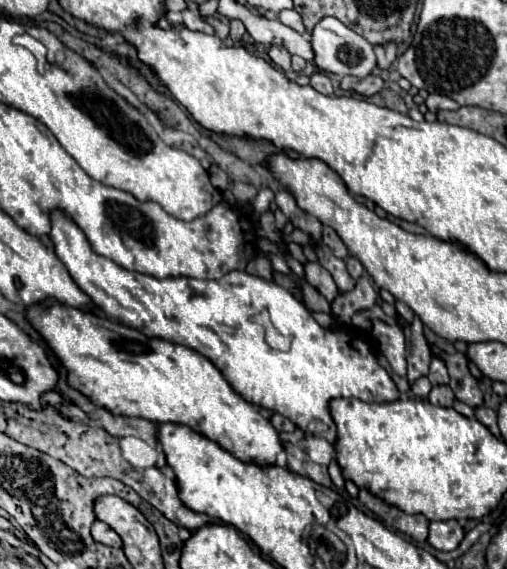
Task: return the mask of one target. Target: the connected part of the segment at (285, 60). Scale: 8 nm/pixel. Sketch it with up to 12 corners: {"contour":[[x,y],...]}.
{"contour":[[270,47],[268,57],[278,69],[290,71],[290,53]]}

